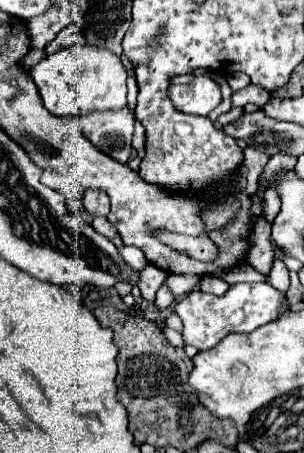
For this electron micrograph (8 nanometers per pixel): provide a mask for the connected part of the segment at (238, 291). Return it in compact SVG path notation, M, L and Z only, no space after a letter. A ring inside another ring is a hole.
M268 282L234 284L228 288L224 296L212 296L202 290L192 290L182 300L178 300L174 312L182 318L184 342L202 352L214 348L228 334L250 334L256 328L272 320L278 320L282 302L284 302L284 294L276 292L276 288L272 288L272 284Z

